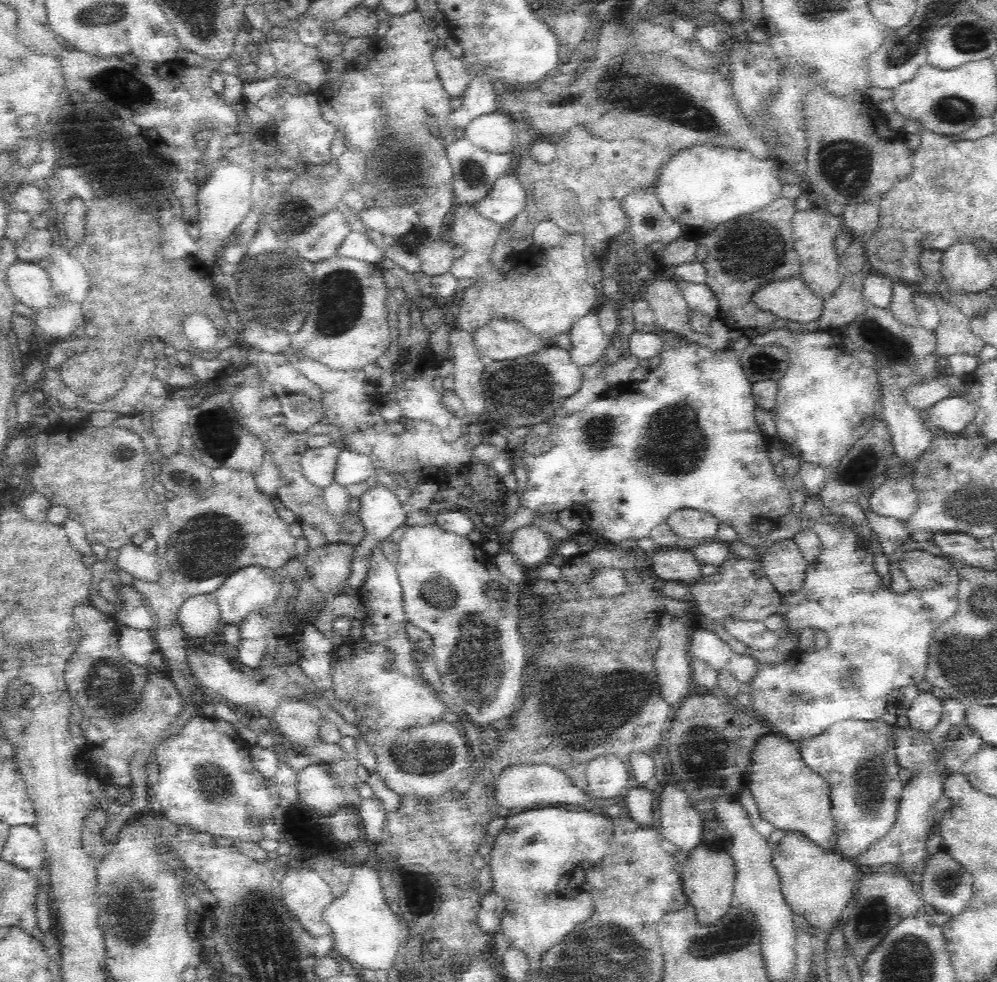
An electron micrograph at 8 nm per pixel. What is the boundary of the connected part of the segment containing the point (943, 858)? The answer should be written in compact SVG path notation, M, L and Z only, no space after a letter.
M940 850L934 856L928 856L924 866L920 868L922 874L922 884L918 886L918 890L922 892L924 898L924 906L926 910L934 910L934 912L942 912L948 916L958 916L960 912L964 912L970 904L970 898L974 894L972 886L974 886L974 878L970 876L970 872L958 864L948 852Z

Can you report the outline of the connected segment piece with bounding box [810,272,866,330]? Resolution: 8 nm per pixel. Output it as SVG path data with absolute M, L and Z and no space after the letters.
M862 272L850 274L842 280L840 288L824 302L824 310L816 322L810 324L810 328L820 330L844 330L852 324L858 316L864 312L864 300L862 300Z

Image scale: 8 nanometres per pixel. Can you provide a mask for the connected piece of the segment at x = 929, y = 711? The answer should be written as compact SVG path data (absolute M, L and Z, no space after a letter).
M920 692L920 696L914 698L908 710L912 730L932 734L936 726L942 722L942 710L944 710L942 700L932 696L932 692Z

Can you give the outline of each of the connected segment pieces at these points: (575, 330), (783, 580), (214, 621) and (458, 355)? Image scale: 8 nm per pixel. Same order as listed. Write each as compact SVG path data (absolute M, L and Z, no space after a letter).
M598 310L586 314L572 326L570 340L572 340L570 356L574 364L582 368L594 364L602 356L602 352L606 352L606 346L612 344L612 338L600 330Z
M776 540L766 554L762 554L762 568L772 580L772 586L780 596L796 594L806 580L810 562L792 540Z
M210 594L188 598L180 608L178 624L182 632L186 632L190 642L196 642L198 638L208 638L212 632L220 632L222 618L216 596Z
M458 326L450 332L450 354L454 362L454 392L462 398L464 408L468 412L468 420L480 420L480 416L486 412L486 396L482 386L482 354L478 352L474 344L474 336Z

